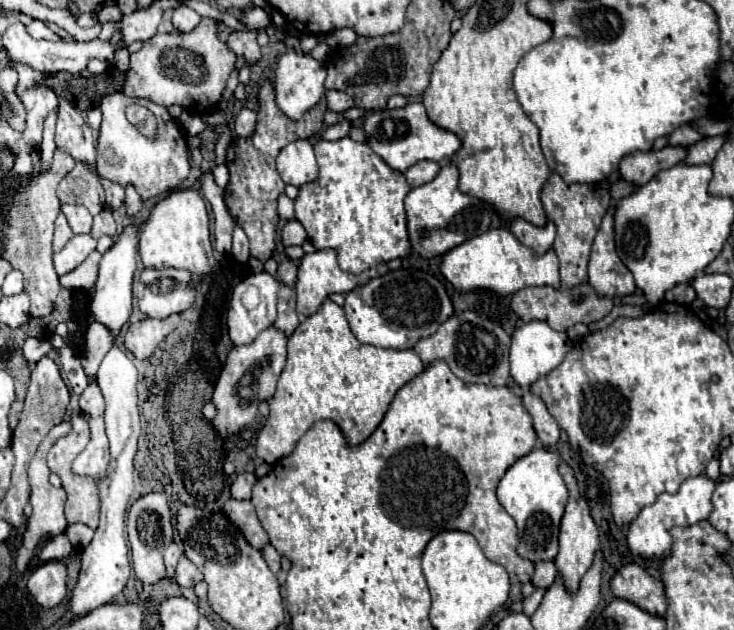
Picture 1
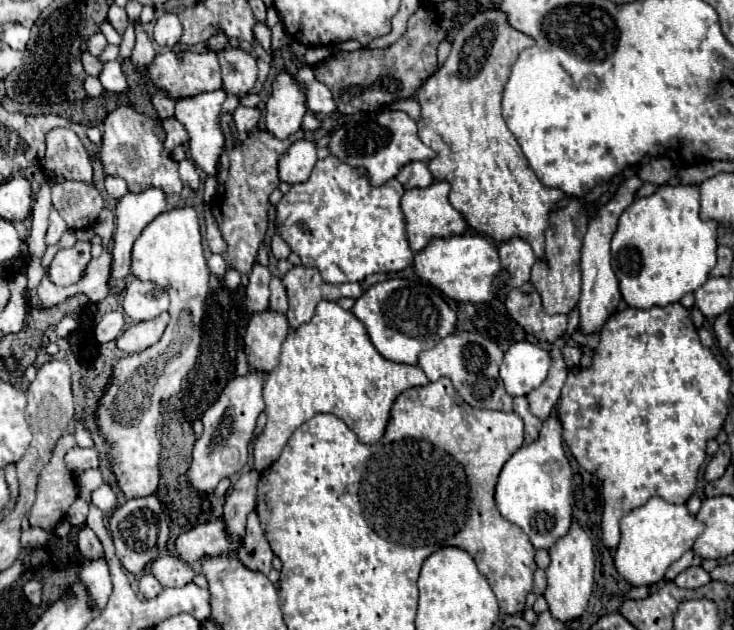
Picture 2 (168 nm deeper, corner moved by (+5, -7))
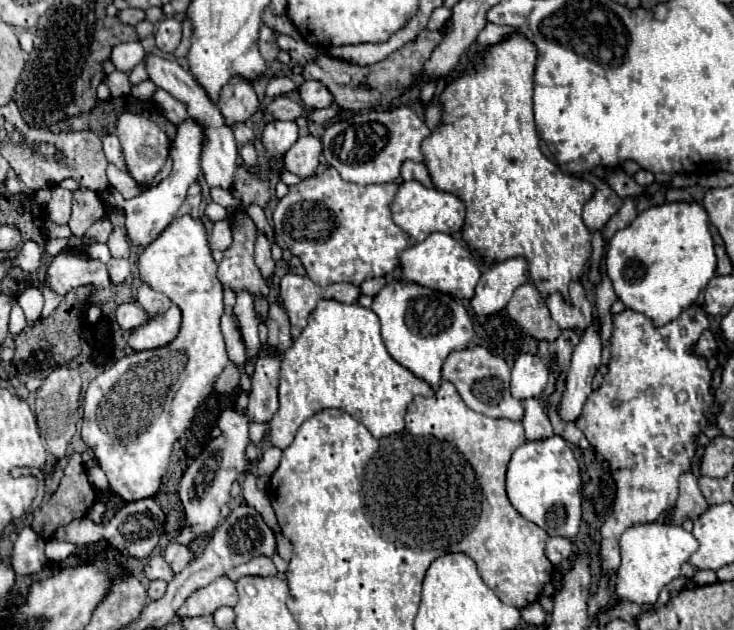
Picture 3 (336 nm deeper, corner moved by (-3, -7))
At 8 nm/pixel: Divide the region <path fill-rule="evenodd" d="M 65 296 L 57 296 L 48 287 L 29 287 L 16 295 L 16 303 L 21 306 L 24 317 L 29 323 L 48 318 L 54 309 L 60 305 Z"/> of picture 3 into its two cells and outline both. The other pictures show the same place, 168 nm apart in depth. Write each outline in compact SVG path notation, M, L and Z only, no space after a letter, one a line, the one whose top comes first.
M43 286L44 307L41 312L41 319L48 318L52 315L54 309L60 305L65 296L57 296L55 292L49 291L48 287Z
M29 287L24 292L16 295L16 303L21 306L24 317L29 323L41 319L41 312L44 307L42 287Z

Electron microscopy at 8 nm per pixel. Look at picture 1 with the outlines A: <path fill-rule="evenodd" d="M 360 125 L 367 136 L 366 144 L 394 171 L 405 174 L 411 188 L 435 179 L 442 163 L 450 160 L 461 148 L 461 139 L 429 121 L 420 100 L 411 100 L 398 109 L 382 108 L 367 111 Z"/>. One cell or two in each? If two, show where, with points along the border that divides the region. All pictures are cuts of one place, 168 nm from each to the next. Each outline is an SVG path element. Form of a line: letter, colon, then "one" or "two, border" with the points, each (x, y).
A: two, border (441, 163), (430, 159), (418, 160), (405, 173)

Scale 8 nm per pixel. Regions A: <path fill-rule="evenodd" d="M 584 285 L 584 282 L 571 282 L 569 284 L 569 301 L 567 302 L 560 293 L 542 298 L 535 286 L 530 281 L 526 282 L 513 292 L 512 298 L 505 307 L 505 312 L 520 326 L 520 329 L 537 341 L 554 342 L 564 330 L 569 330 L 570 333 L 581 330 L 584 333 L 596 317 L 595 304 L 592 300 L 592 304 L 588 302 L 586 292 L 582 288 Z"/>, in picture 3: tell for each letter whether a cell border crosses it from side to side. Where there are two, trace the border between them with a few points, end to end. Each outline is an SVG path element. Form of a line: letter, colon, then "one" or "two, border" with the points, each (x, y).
A: two, border (545, 298), (544, 301), (550, 317), (559, 327), (560, 331)

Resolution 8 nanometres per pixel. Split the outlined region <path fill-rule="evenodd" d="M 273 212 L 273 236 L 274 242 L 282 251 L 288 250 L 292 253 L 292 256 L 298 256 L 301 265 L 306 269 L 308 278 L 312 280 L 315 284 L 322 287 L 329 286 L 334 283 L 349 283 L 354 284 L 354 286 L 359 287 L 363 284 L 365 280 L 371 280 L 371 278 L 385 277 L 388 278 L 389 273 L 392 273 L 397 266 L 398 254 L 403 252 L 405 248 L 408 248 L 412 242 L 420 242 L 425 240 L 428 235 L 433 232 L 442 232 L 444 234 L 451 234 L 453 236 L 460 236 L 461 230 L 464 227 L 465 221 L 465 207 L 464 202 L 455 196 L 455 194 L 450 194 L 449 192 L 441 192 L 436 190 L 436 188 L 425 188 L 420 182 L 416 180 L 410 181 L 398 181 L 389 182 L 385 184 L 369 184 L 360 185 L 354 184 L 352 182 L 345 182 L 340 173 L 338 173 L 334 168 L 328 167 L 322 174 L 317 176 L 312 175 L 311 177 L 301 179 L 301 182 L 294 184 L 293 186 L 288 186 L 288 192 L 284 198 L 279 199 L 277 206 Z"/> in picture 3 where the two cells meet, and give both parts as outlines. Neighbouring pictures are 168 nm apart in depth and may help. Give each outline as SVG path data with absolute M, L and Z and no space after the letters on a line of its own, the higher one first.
M328 167L322 174L312 175L288 186L286 196L279 199L273 212L274 242L282 251L288 250L292 256L298 256L308 278L322 287L334 283L349 283L359 287L371 278L388 278L389 273L399 266L398 254L412 244L406 232L392 220L390 204L397 188L398 182L369 185L345 182L340 173Z
M416 180L398 181L398 188L394 200L390 204L392 220L396 226L406 232L412 242L425 240L433 232L442 232L453 236L460 236L464 227L464 202L449 192L441 192L436 188L425 188Z

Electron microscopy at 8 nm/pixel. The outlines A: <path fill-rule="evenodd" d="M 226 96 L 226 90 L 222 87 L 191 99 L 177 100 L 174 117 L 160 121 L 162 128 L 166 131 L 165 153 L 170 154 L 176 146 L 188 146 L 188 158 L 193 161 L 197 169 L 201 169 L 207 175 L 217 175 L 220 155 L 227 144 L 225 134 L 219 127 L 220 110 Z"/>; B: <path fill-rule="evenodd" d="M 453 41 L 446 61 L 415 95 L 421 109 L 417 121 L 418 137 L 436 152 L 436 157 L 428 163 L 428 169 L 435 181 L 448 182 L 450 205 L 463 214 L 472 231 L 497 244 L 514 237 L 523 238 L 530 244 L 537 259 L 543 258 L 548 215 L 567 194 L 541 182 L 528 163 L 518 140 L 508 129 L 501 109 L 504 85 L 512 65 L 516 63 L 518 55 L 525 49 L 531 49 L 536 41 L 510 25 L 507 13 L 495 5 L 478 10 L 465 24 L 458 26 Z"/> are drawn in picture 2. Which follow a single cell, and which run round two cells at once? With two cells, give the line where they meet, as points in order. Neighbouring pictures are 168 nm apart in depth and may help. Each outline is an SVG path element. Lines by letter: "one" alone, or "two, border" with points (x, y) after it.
A: two, border (173, 117), (186, 130), (188, 145)
B: one

